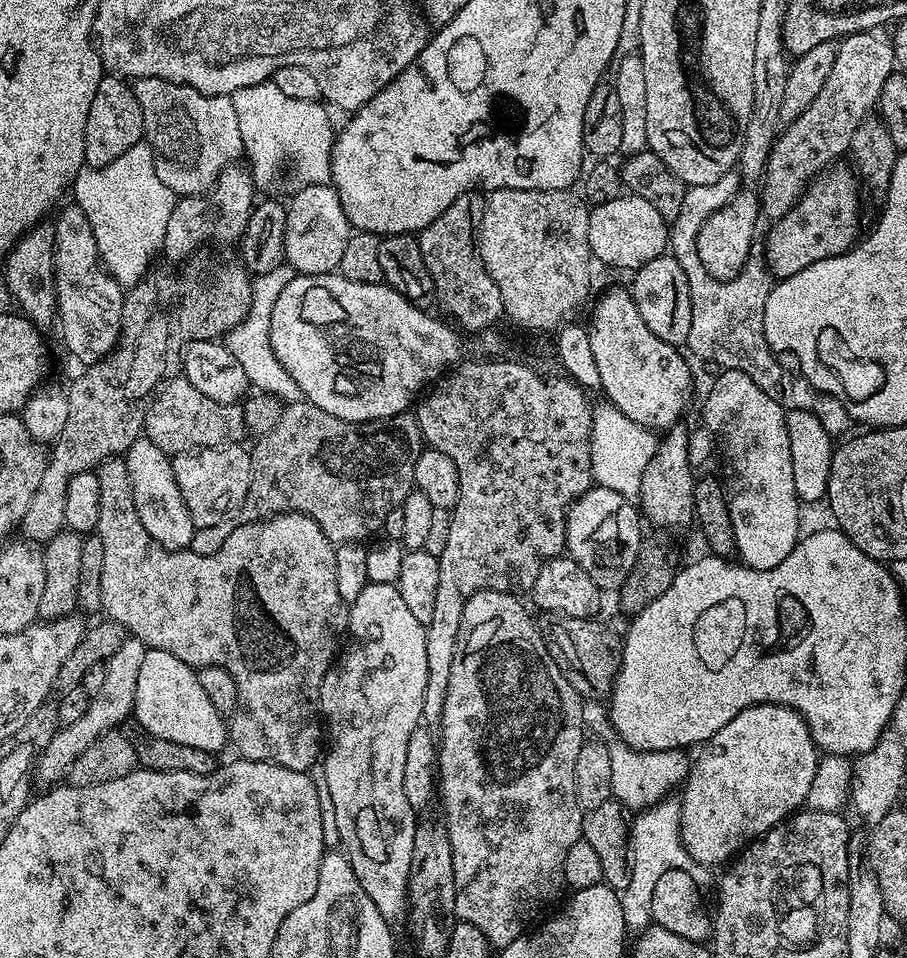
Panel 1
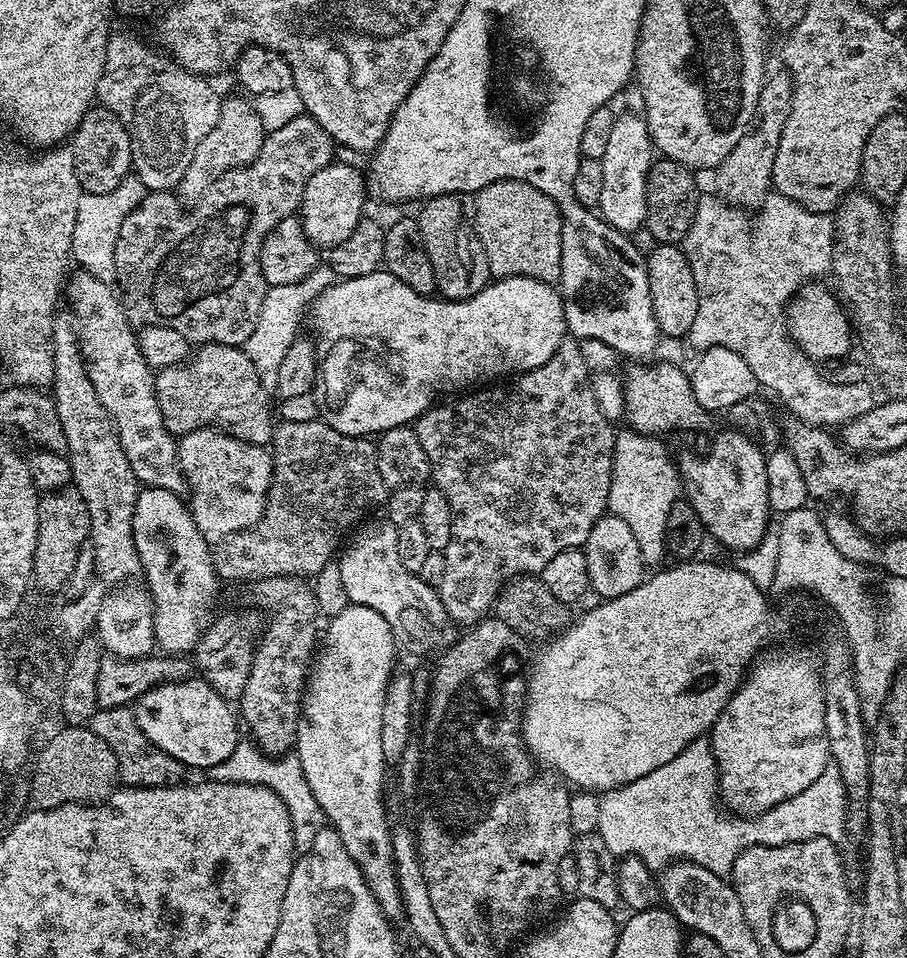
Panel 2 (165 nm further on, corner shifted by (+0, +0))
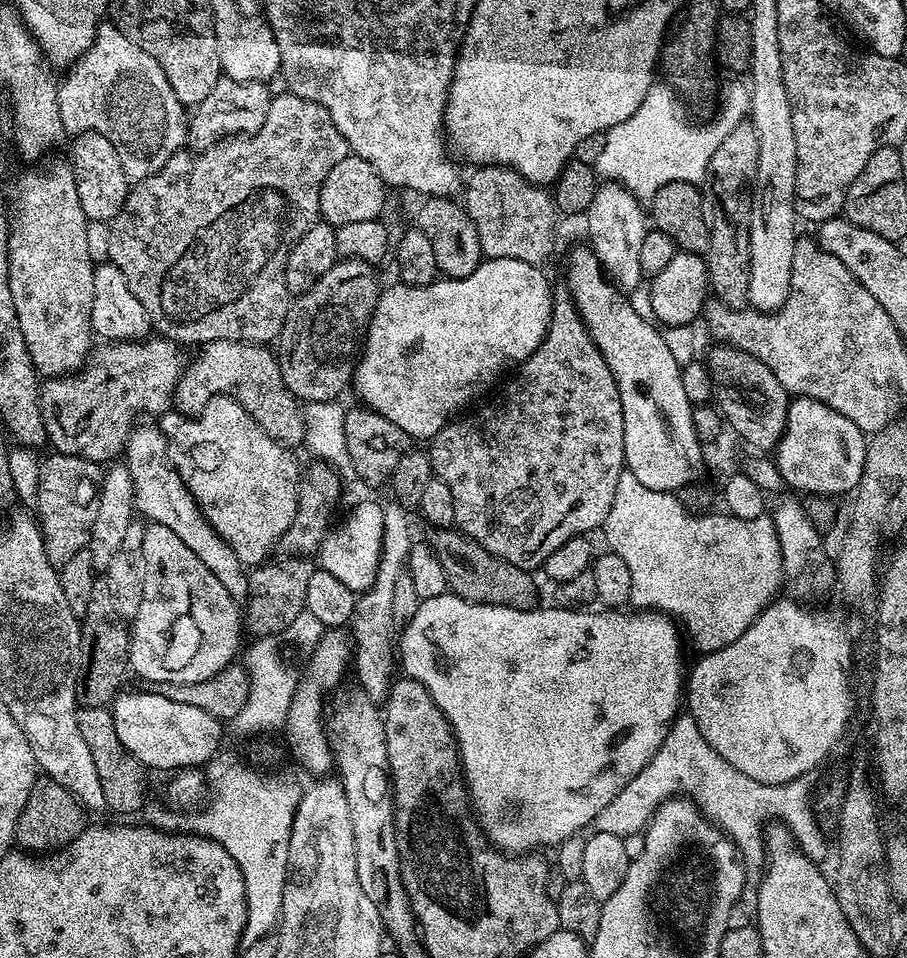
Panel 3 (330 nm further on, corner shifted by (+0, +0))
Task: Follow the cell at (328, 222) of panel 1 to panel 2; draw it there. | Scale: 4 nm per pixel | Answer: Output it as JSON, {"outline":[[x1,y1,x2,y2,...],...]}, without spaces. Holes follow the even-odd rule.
{"outline":[[333,162,322,166,310,182,306,182,306,190,302,194,299,217,306,230,306,238,320,250,331,250,338,242,346,242,354,226,365,215,364,188,366,192,366,176,354,164]]}

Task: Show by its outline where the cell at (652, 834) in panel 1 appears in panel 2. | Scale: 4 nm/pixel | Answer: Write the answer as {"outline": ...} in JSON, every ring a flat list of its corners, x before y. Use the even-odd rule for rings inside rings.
{"outline":[[704,738,690,742,690,746,686,746,686,750,678,754,678,758,666,762,666,766,658,766,658,770,650,770,650,774,636,782,603,793,600,798,596,834,614,856,638,857,650,870,663,870,674,860,689,860,706,866,706,870,723,877,731,873,738,854,752,846,786,846,794,842,806,842,815,836,840,842,844,836,850,803,838,766,833,762,829,762,826,770,822,770,822,778,816,779,814,786,806,786,802,794,786,798,786,802,759,812,757,816,738,816,722,810,721,801,718,799,719,783,720,775,716,772,716,759,711,743]]}

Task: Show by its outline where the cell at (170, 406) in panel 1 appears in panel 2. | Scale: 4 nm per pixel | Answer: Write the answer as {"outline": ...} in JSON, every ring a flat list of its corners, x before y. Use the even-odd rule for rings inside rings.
{"outline":[[205,344,197,347,191,353,189,359,182,364,175,364,169,368,161,368,155,373,156,378,156,397,158,398,158,410,162,410,162,422,166,422,166,430,170,430,173,436,179,438,190,434,199,428,219,428,222,432,227,432,228,435,238,438,247,444,258,444,261,446,268,446,272,443,272,430,274,427,274,419,272,420,272,412,274,416,274,404,268,401,268,392,264,389,262,381,262,373,254,366,254,362,250,362,250,358,245,354,243,347,235,344]]}

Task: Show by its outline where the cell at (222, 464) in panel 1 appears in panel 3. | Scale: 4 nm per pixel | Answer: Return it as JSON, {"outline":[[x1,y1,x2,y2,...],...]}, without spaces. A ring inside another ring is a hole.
{"outline":[[229,396,210,398,210,402,206,402,206,406,197,416,181,419,179,422,181,424,173,432,170,432,168,436,168,459,171,460,172,467,176,469,177,474,182,478,182,482,198,502,202,514,210,522,210,526,214,526,216,533,227,542,230,550,234,550,234,554,238,554,238,558,244,565,259,566,265,563,273,555,273,553,271,554,272,547,275,549,279,545,281,538,286,534,286,530,290,530,290,522,294,522,302,479,301,465,296,465,296,460,292,457,295,455,285,448,283,444,278,443,274,438,270,438,270,434,266,434,266,430,262,430,262,426,258,426,258,422,254,422,254,418,250,418,250,414,246,414,246,410,242,410,239,402]]}

